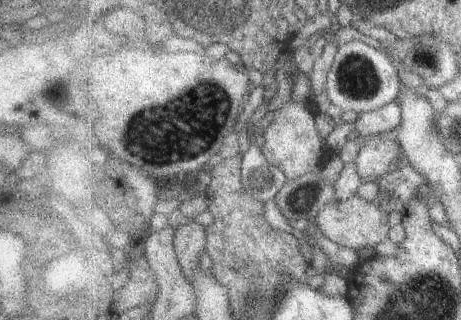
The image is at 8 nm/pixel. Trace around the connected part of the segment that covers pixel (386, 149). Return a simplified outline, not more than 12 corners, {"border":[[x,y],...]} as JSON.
{"border":[[363,137],[356,162],[362,176],[386,176],[400,158],[398,140]]}

